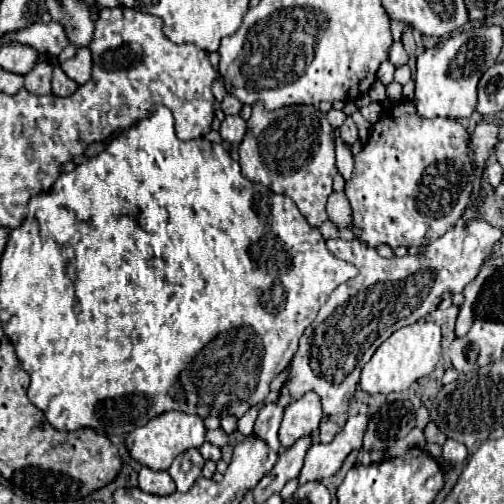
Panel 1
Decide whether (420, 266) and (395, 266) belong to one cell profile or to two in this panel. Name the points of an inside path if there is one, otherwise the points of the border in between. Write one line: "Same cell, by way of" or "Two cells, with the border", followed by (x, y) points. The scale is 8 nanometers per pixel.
Same cell, by way of (407, 262)

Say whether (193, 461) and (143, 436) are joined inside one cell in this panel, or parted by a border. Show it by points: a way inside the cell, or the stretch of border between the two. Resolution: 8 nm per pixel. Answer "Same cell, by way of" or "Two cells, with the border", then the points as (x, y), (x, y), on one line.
Two cells, with the border (168, 470), (172, 466), (174, 459), (178, 455), (180, 455), (180, 453), (183, 453), (184, 451), (187, 451), (191, 448), (199, 448)

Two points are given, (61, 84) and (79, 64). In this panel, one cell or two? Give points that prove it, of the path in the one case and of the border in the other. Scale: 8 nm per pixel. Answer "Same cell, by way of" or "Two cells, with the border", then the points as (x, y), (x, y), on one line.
Two cells, with the border (60, 65), (61, 68), (64, 70), (64, 73), (66, 73), (66, 75), (68, 75), (70, 79), (76, 81), (76, 83), (78, 83), (79, 86)

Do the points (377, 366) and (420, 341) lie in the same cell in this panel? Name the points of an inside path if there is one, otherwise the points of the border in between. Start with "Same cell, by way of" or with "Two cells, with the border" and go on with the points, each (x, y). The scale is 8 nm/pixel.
Same cell, by way of (396, 356)

